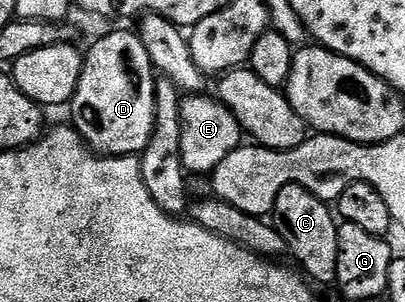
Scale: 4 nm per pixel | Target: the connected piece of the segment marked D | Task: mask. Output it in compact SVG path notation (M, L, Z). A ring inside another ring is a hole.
M136 32L109 33L106 37L99 38L90 47L89 53L87 49L84 58L85 66L81 72L79 87L71 102L73 128L94 154L103 157L131 157L144 153L155 127L159 80L151 63L151 55L147 55L147 47L143 47L140 36Z

